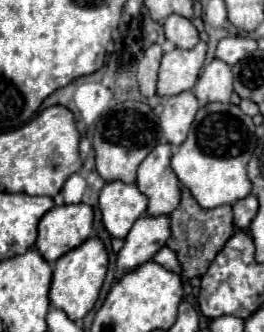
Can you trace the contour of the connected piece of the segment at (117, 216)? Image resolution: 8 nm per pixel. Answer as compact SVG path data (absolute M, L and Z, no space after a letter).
M109 182L99 194L103 226L113 238L125 238L139 216L147 210L147 198L135 184Z

